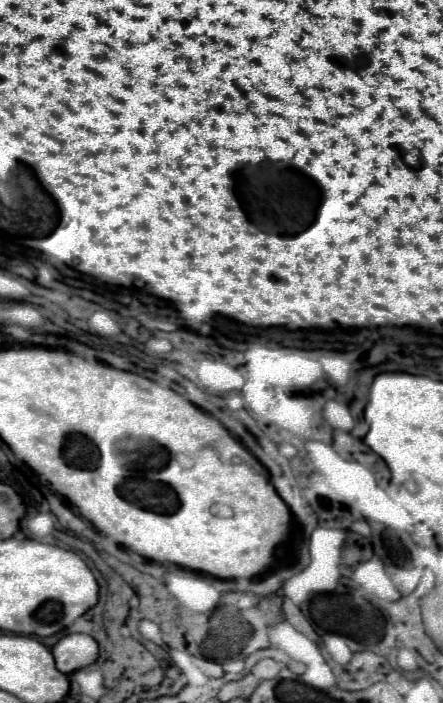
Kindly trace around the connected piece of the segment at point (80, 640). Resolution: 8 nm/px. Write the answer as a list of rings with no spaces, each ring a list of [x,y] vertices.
[[[67,634],[53,646],[57,670],[71,674],[93,664],[99,656],[99,644],[89,634]]]

